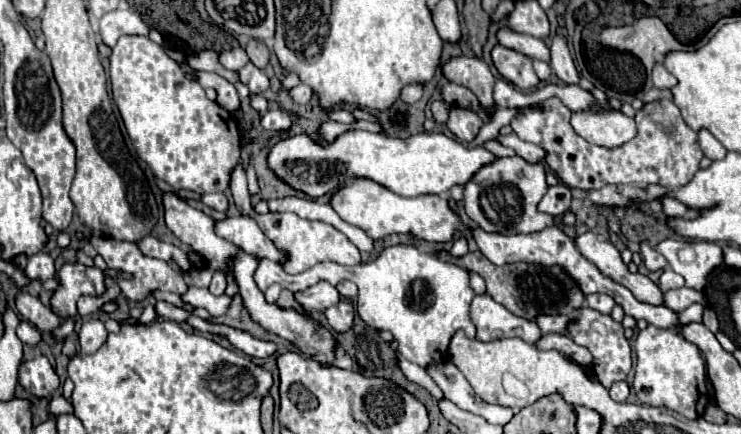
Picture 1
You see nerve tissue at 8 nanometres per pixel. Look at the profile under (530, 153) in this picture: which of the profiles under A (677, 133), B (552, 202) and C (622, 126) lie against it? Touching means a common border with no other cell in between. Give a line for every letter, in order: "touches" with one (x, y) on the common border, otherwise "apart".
A: touches (532, 143)
B: apart
C: apart

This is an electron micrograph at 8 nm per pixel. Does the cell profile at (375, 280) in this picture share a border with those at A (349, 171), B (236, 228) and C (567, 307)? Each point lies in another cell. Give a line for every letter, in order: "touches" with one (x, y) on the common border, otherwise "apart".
A: apart
B: touches (268, 259)
C: touches (452, 263)

